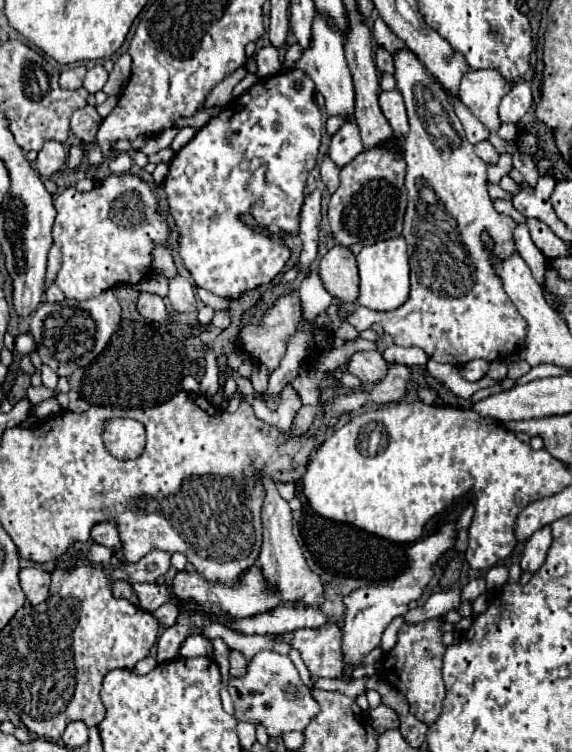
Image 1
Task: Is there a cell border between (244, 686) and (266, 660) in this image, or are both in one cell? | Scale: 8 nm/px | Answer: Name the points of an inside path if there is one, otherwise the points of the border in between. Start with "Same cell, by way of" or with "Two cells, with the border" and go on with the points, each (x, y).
Same cell, by way of (257, 669)

